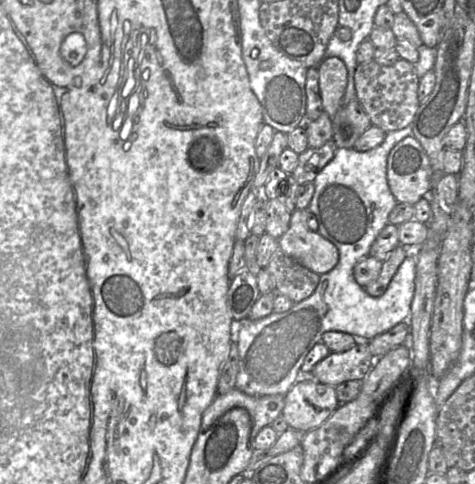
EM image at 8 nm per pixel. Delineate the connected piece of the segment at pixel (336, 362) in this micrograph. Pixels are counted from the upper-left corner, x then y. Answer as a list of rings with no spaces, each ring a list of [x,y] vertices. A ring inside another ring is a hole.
[[[363,341],[343,352],[330,352],[314,366],[312,375],[316,381],[333,387],[346,381],[361,382],[375,361],[368,341]]]

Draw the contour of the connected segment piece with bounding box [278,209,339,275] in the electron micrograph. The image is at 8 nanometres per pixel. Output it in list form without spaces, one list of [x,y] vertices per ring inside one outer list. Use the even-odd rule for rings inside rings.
[[[295,210],[287,231],[278,239],[279,248],[307,269],[322,275],[332,270],[339,260],[337,247],[307,226],[309,210]]]

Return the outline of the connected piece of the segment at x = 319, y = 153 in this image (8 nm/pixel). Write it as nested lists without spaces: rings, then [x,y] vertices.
[[[333,139],[319,148],[310,148],[299,154],[291,175],[301,185],[313,182],[320,171],[333,159],[338,147]]]

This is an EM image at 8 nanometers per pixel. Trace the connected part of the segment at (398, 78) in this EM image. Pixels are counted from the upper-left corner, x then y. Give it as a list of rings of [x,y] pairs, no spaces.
[[[400,58],[391,66],[383,66],[372,60],[358,64],[354,81],[357,99],[368,114],[371,125],[387,133],[412,124],[421,103],[418,99],[420,78],[415,64]]]

